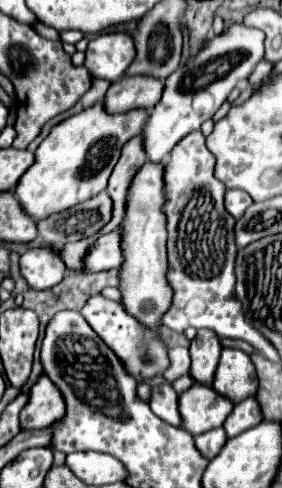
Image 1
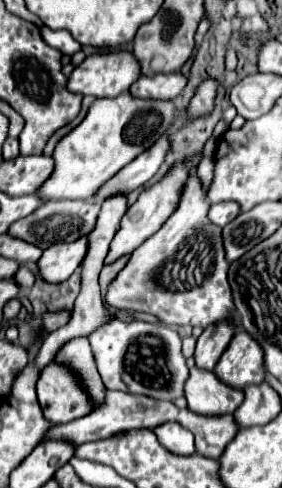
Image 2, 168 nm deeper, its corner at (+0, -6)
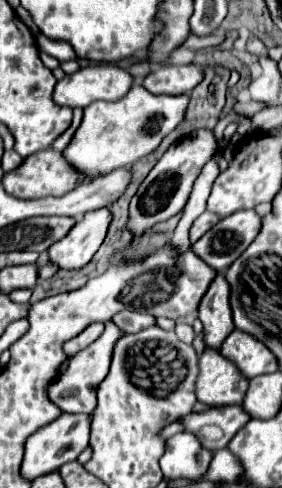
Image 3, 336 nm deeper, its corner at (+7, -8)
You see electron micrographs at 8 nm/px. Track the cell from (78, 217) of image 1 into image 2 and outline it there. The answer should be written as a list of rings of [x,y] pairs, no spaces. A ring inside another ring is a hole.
[[[51,200],[45,206],[41,206],[39,210],[35,210],[35,214],[29,214],[27,218],[21,218],[19,222],[11,224],[7,234],[45,250],[53,244],[71,242],[71,240],[77,240],[79,236],[89,234],[95,226],[99,210],[101,210],[101,206],[95,206],[93,202],[87,202],[87,200],[81,200],[81,202],[75,202],[75,200],[57,200],[55,202],[55,200]]]

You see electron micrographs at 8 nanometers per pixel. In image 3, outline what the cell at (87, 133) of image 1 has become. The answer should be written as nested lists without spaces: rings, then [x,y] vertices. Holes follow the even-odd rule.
[[[134,84],[130,88],[130,92],[124,98],[116,100],[116,102],[92,102],[90,106],[86,106],[82,124],[76,130],[74,138],[70,140],[68,148],[62,152],[62,156],[88,180],[98,178],[102,174],[108,174],[108,172],[112,172],[116,168],[122,168],[122,166],[132,166],[136,160],[140,160],[142,156],[156,150],[158,144],[162,142],[162,138],[178,126],[178,122],[184,116],[186,106],[188,106],[188,96],[186,94],[180,94],[180,96],[154,96],[148,90],[140,88],[140,84]]]

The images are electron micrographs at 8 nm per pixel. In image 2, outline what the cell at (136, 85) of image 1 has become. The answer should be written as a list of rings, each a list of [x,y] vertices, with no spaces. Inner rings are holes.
[[[181,72],[173,74],[153,74],[153,76],[141,76],[133,86],[131,94],[137,98],[151,98],[151,100],[173,100],[177,98],[183,88],[187,86],[187,78]]]

